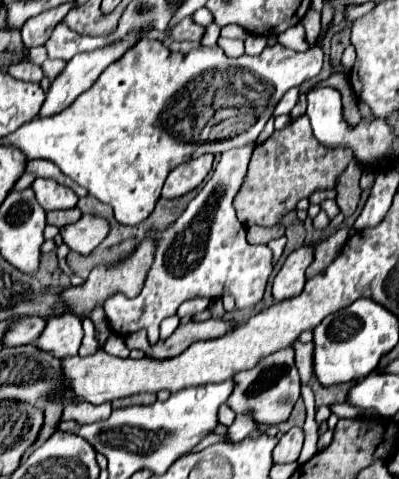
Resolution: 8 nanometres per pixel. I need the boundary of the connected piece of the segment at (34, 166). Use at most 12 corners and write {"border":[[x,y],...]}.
{"border":[[28,160],[26,172],[52,178],[72,188],[76,196],[86,196],[72,178],[64,176],[48,160]]}

